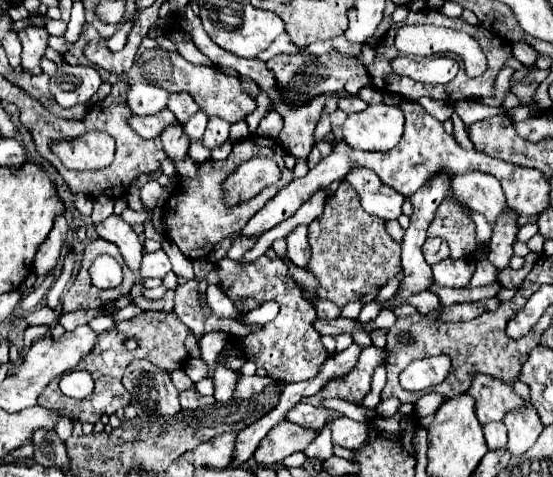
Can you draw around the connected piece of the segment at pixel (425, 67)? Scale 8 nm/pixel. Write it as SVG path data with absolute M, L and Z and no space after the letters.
M400 55L400 57L392 59L392 69L398 75L406 75L416 81L440 85L440 83L448 83L456 77L458 63L454 59L446 59L440 55L426 57L426 59L412 59L412 57Z

